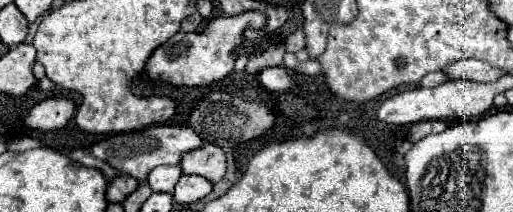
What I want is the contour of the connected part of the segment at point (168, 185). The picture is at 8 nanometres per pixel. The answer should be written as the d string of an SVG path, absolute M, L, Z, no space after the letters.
M160 166L160 168L154 168L150 174L148 174L148 184L154 192L168 192L172 194L174 192L174 186L178 184L182 176L182 168L180 166Z

